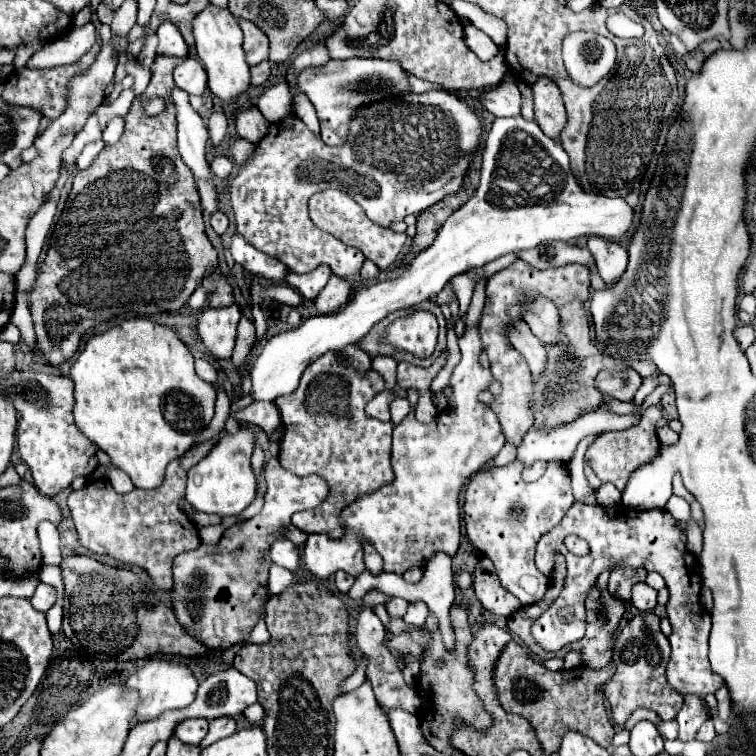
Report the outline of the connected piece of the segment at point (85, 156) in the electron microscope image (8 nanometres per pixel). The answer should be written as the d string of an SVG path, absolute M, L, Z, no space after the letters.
M97 140L97 142L93 142L93 144L87 144L85 148L83 148L83 152L79 154L79 158L77 158L77 168L87 168L93 160L95 160L95 156L103 150L103 146L105 146L105 142L103 140Z

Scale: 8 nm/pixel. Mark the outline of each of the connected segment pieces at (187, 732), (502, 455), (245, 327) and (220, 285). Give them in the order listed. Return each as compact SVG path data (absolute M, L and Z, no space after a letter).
M203 718L183 720L175 728L175 736L185 744L199 744L207 734L207 722Z
M506 443L500 450L499 454L494 458L494 465L501 467L504 462L512 462L515 460L515 446Z
M245 316L239 320L239 332L237 332L237 342L235 342L235 350L233 350L233 364L241 366L247 358L247 354L253 350L255 346L255 326L251 320L247 320Z
M219 276L217 280L215 280L215 290L209 294L209 302L207 302L207 306L211 306L211 308L221 308L221 306L229 306L229 304L233 304L235 302L235 298L233 298L233 286L231 286L231 282L227 280L227 276Z

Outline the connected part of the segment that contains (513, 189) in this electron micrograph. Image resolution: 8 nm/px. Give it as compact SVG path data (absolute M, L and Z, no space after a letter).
M521 116L495 118L485 140L481 184L473 198L445 220L435 242L419 252L395 280L357 288L345 308L311 316L297 328L267 340L249 372L253 380L251 396L255 402L273 402L277 396L293 392L303 370L321 354L355 344L389 312L435 298L457 274L481 268L499 256L535 248L543 240L571 240L579 236L619 240L631 230L633 218L635 212L625 198L583 192L573 178L567 152L559 142L545 136L537 122Z

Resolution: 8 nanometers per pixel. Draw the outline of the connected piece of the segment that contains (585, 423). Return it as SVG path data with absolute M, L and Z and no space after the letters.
M591 412L585 414L581 418L577 418L571 424L563 424L557 428L543 428L543 430L535 430L531 428L525 434L525 440L521 441L517 450L517 459L523 462L525 466L531 466L535 460L571 460L577 444L591 434L603 434L607 430L625 430L629 426L637 426L639 424L639 416L637 414L627 414L627 416L619 416L619 414L611 414L611 412Z

